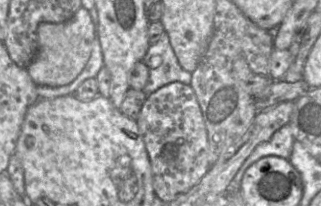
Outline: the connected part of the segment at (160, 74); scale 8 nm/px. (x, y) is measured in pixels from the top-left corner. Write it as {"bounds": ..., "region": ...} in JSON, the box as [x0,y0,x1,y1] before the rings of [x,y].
{"bounds":[142,31,192,95],"region":[[[165,31],[157,43],[149,45],[142,62],[149,67],[151,57],[155,55],[160,55],[163,62],[160,66],[149,69],[149,79],[143,89],[146,95],[150,95],[159,88],[172,82],[190,84],[192,73],[185,71],[180,66],[170,44],[169,36]]]}

